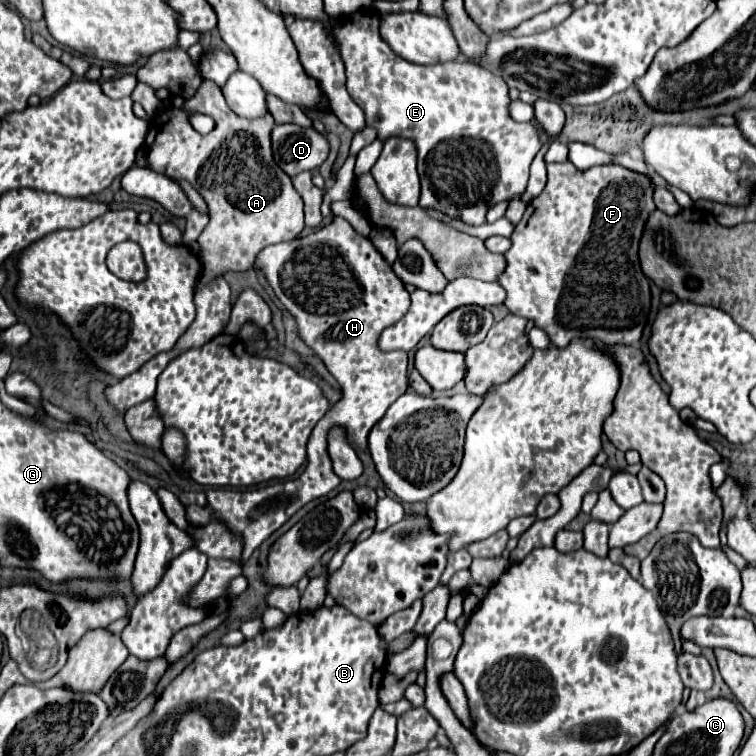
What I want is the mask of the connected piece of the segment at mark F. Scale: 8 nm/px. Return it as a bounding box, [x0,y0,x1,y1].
[497,161,655,347]

